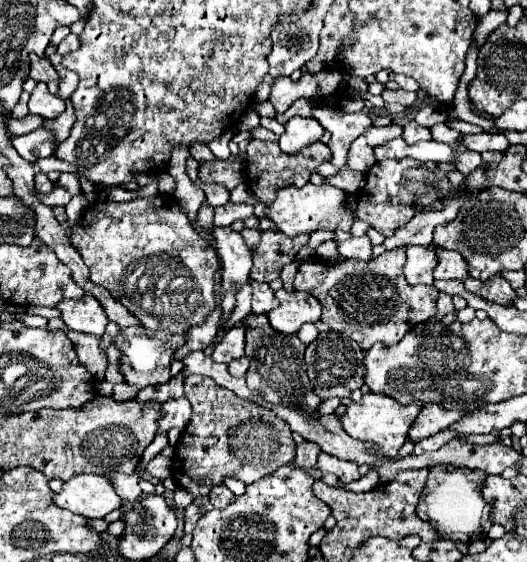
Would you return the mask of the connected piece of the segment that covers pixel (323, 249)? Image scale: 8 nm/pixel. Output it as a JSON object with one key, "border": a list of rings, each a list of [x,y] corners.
{"border":[[[321,242],[321,244],[317,246],[317,254],[319,254],[321,258],[331,258],[331,260],[339,258],[337,244],[335,244],[335,242]]]}

